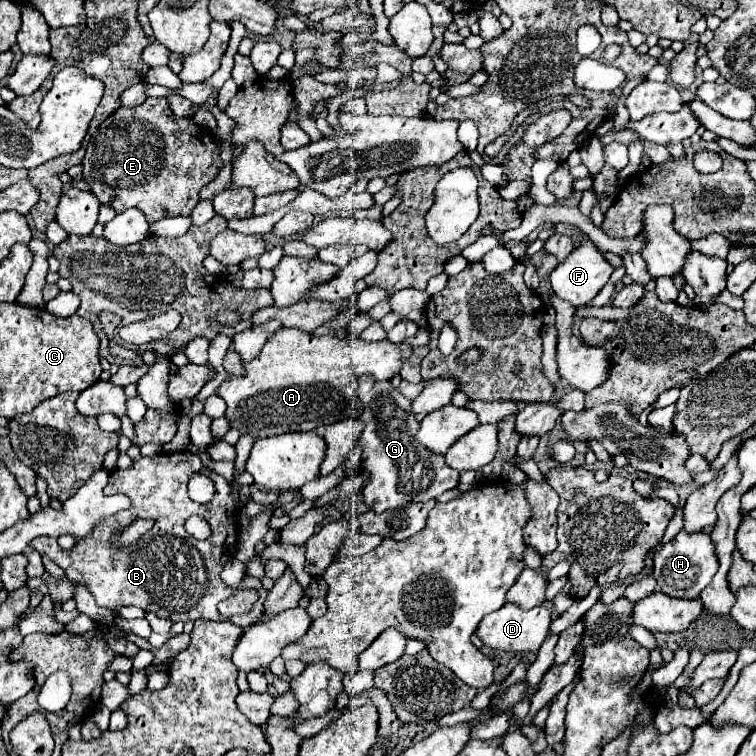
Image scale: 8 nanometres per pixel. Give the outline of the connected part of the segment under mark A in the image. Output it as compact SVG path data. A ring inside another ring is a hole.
M280 329L270 341L262 347L260 355L250 363L242 363L246 369L244 377L230 377L218 389L216 395L226 401L226 417L230 425L240 433L260 437L272 437L292 431L314 431L318 425L326 427L344 417L360 415L360 399L358 399L358 379L362 375L372 377L372 381L390 381L402 369L402 343L384 341L364 341L354 336L332 337L332 335L314 335L300 329Z

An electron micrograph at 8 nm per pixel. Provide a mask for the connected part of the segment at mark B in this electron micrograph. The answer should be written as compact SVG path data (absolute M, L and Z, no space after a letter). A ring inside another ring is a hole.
M182 451L182 453L160 453L160 455L154 455L154 457L142 457L142 459L136 459L132 463L132 467L128 467L128 469L114 469L110 473L108 485L104 487L104 493L106 495L116 495L116 493L128 495L132 499L132 509L120 511L114 517L108 517L106 521L100 521L92 529L90 537L84 537L82 541L78 541L70 551L60 549L60 545L52 537L38 537L30 543L30 547L36 549L40 555L48 555L48 557L56 555L56 565L64 569L66 577L76 585L84 585L94 595L96 605L100 605L100 607L118 609L122 605L134 605L134 607L140 607L144 611L154 611L158 617L168 619L172 623L174 621L186 623L186 621L196 621L196 619L222 621L222 615L218 613L216 605L238 591L238 589L232 589L232 587L224 585L222 579L220 579L222 561L226 565L226 561L230 561L230 555L234 557L236 541L238 541L238 507L230 497L232 495L230 483L222 475L208 471L194 453ZM194 473L202 473L202 475L210 477L216 485L214 499L208 501L206 505L196 503L188 497L186 485L188 485L190 475L194 475ZM192 515L203 516L208 521L210 531L212 531L210 539L198 541L198 539L194 539L186 533L184 527L186 519L192 517ZM134 519L156 519L156 523L150 531L146 531L140 537L140 545L134 543L134 545L128 545L128 547L122 547L122 549L114 547L112 545L114 529L126 527Z

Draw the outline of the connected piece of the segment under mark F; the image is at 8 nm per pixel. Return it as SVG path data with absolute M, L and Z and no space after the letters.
M584 237L580 247L576 247L552 273L550 273L550 283L552 283L552 289L554 293L564 299L564 301L570 301L574 307L580 307L580 305L586 305L590 303L598 291L606 285L606 281L610 279L614 267L604 259L604 255L594 247L594 243Z

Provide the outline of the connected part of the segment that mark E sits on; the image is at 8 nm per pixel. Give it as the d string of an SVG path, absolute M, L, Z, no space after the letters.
M148 97L142 105L118 109L114 115L102 121L86 149L82 175L100 203L112 205L116 213L122 213L128 207L138 207L146 215L146 221L152 223L162 217L188 215L200 199L200 189L216 179L222 165L220 143L212 131L206 133L206 129L198 129L192 119L176 117L166 97Z

